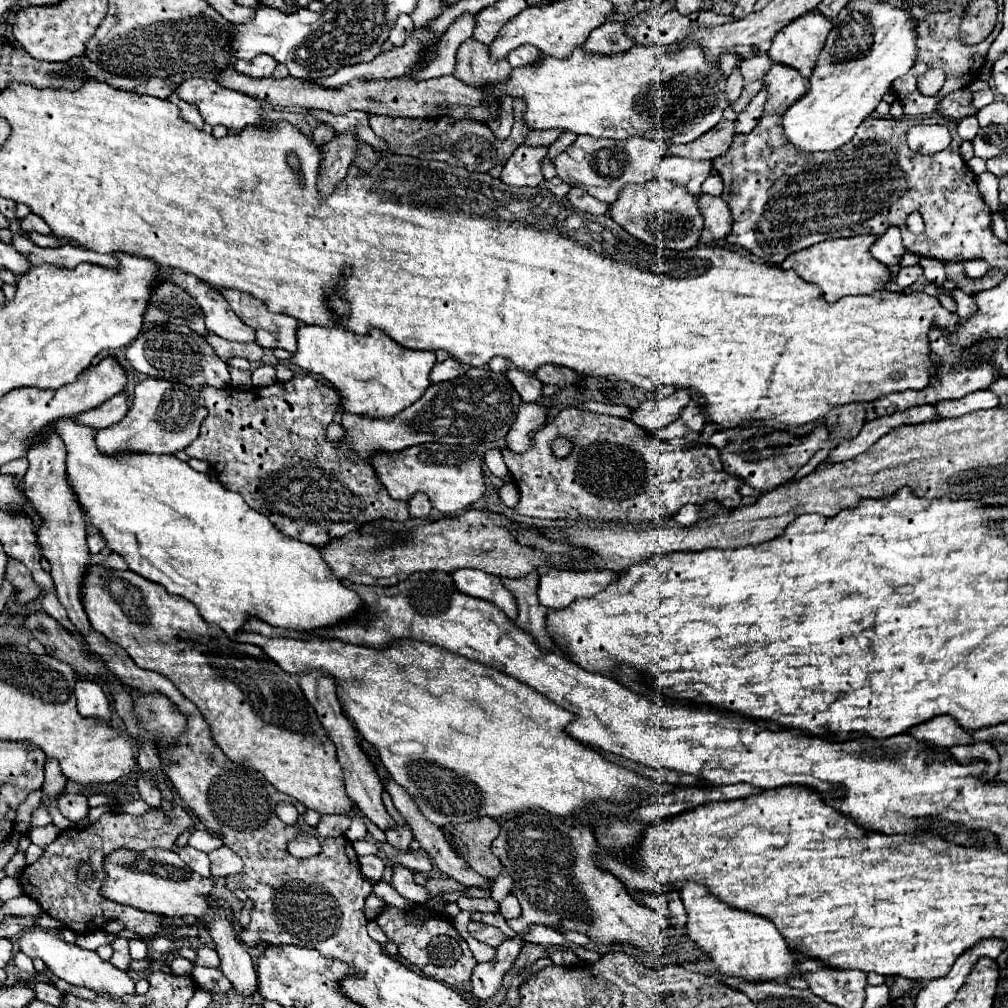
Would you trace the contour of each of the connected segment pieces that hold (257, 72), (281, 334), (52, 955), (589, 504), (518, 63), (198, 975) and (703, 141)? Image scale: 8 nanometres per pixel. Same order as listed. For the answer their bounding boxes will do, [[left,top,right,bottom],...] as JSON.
[[234,55,276,79],[220,289,296,353],[18,929,136,1001],[502,407,742,523],[506,45,542,69],[192,965,230,993],[668,121,734,159]]

